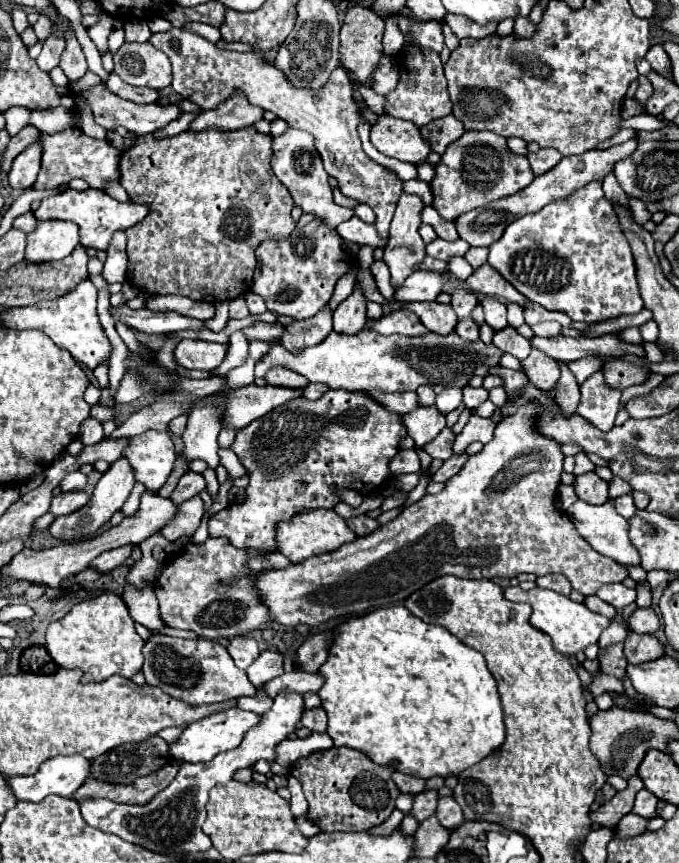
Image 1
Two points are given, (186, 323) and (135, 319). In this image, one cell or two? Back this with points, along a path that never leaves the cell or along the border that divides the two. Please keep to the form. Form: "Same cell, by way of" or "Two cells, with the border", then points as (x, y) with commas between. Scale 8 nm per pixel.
Same cell, by way of (138, 322)

